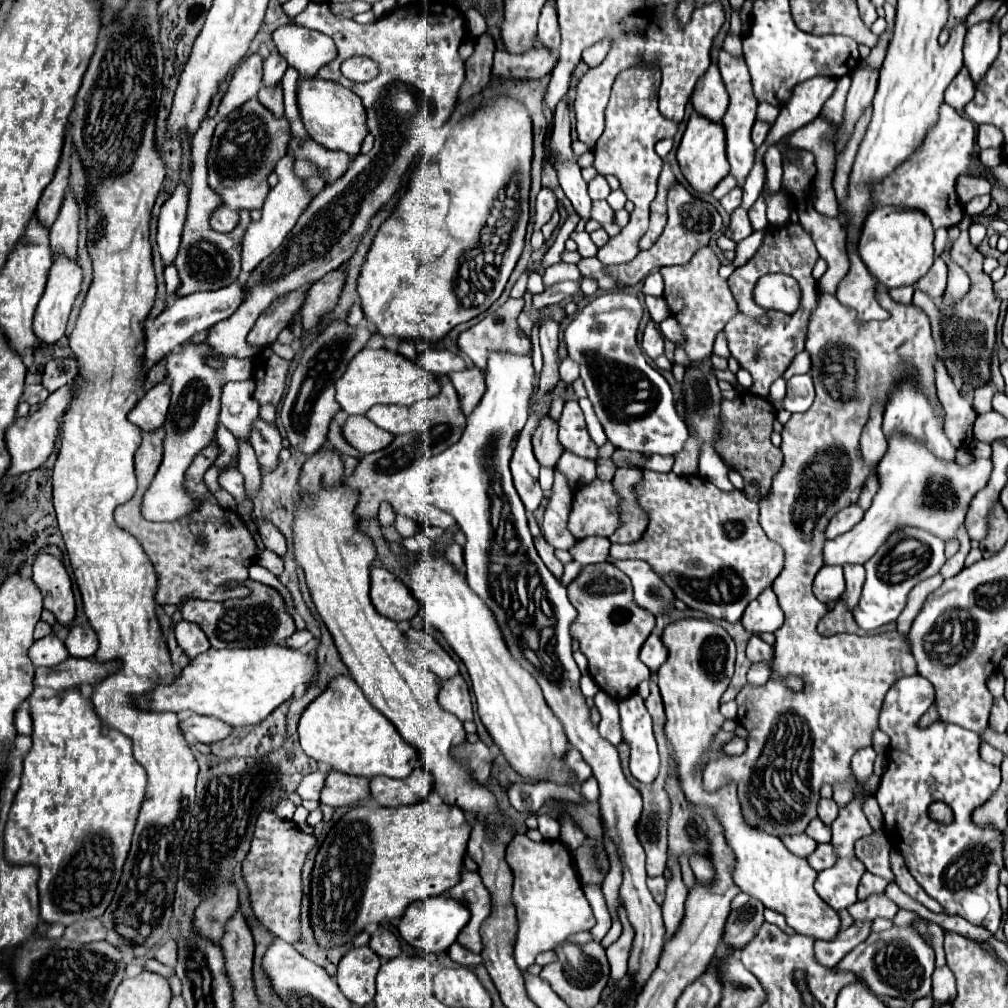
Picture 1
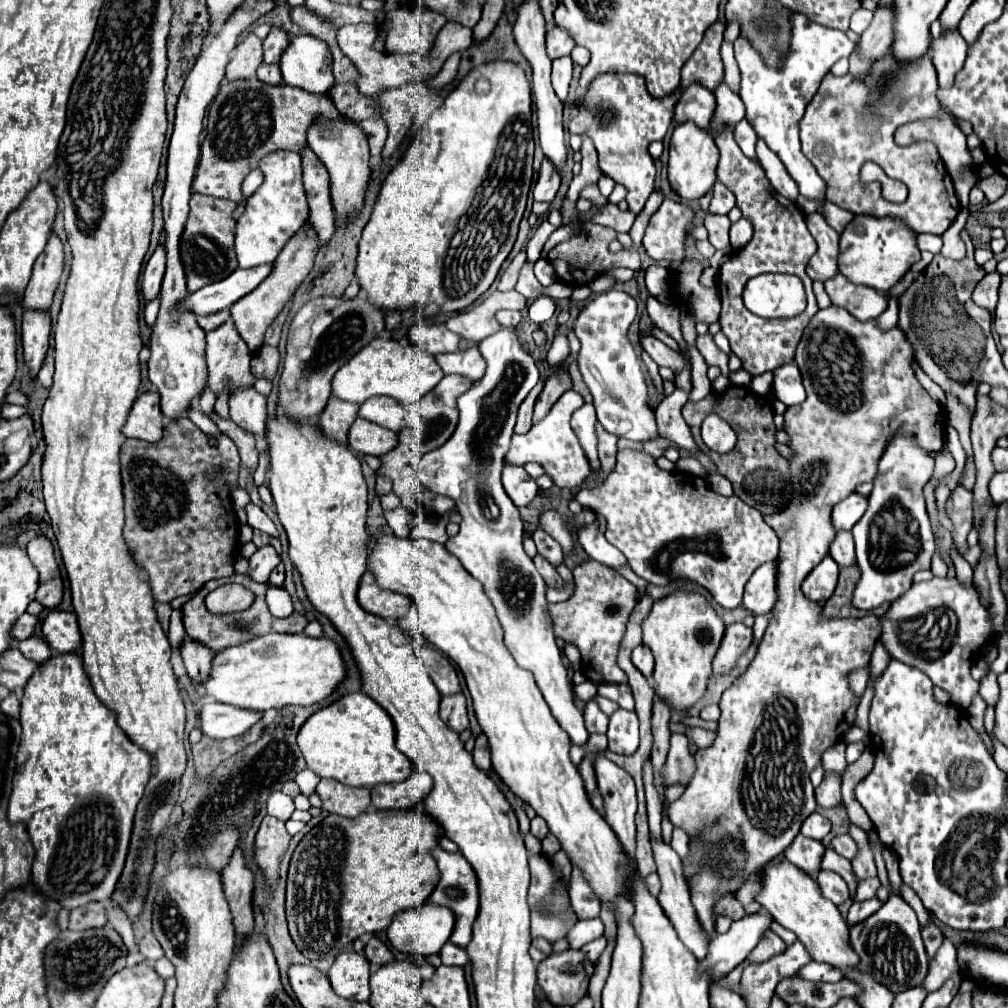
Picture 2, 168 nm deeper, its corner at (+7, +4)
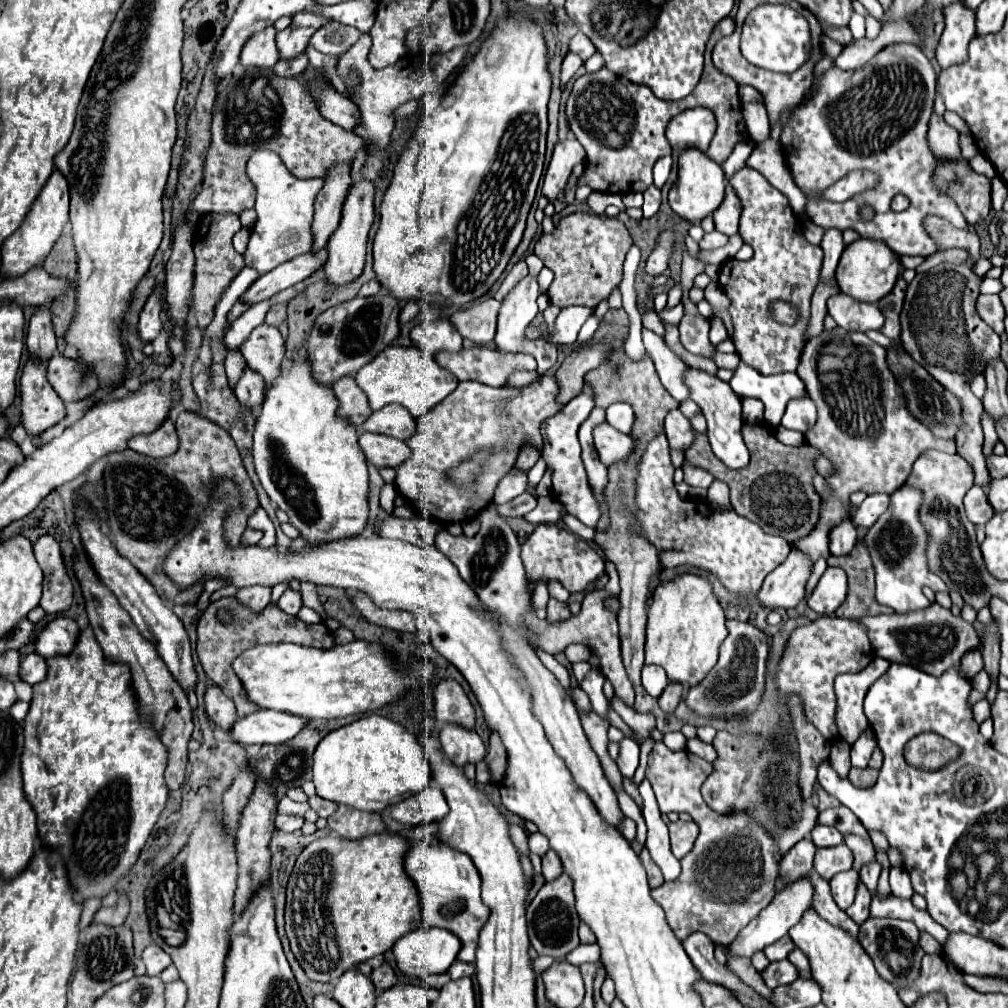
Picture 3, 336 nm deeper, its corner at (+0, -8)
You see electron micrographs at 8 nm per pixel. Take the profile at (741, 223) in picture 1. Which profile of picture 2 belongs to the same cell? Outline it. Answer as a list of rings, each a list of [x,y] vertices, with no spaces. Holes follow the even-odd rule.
[[[715,214],[705,216],[705,228],[709,232],[709,242],[717,250],[723,250],[729,246],[729,226],[731,222],[727,216],[715,216]]]

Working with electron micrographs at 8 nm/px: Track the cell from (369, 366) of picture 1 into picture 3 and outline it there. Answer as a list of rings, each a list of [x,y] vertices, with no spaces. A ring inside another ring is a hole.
[[[388,346],[386,350],[382,350],[382,354],[378,354],[378,358],[362,366],[362,370],[358,370],[354,380],[366,394],[372,410],[380,410],[386,404],[400,404],[414,418],[424,416],[432,406],[442,402],[446,394],[450,394],[458,386],[458,380],[454,378],[454,374],[438,366],[438,362],[430,354],[418,350],[416,346],[412,348]]]

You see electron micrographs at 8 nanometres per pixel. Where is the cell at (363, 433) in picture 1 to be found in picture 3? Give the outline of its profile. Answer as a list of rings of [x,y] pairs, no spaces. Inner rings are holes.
[[[364,432],[364,434],[360,434],[358,444],[360,444],[366,460],[378,468],[386,468],[386,466],[396,468],[410,456],[410,448],[404,440],[396,440],[392,436],[384,436],[384,434]]]

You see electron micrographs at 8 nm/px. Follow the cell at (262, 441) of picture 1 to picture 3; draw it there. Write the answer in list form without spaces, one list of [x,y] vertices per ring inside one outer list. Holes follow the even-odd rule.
[[[246,368],[246,372],[242,374],[240,382],[234,388],[234,394],[244,408],[248,408],[254,416],[258,416],[264,402],[264,394],[266,394],[260,374],[254,374],[254,370]]]

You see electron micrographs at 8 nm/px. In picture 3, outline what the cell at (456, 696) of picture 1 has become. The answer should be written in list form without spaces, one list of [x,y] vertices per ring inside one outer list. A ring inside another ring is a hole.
[[[458,724],[442,726],[440,744],[442,744],[442,750],[448,754],[448,758],[458,766],[464,766],[466,762],[476,764],[486,754],[486,746],[480,740],[480,736],[474,730]]]

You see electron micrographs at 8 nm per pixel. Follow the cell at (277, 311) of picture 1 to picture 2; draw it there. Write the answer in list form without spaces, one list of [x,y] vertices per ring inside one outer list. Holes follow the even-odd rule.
[[[307,220],[305,226],[301,226],[299,234],[295,234],[287,246],[281,250],[279,258],[275,260],[275,268],[273,268],[273,274],[269,278],[265,278],[253,292],[249,292],[247,296],[243,296],[241,300],[235,302],[235,306],[231,306],[231,316],[235,320],[235,326],[237,326],[237,332],[245,343],[249,350],[256,351],[264,342],[265,330],[267,326],[277,318],[277,314],[281,312],[283,304],[287,300],[291,300],[293,292],[297,290],[297,286],[307,278],[307,274],[311,272],[313,268],[313,260],[315,260],[315,250],[317,250],[317,238],[311,238],[311,234],[303,234],[303,230],[307,230],[307,226],[313,228],[313,224]]]

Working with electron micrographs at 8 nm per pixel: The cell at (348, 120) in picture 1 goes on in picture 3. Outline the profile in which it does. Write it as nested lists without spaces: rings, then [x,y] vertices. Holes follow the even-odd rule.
[[[358,180],[350,186],[344,206],[342,206],[342,220],[338,230],[330,236],[328,240],[328,260],[326,260],[326,278],[334,284],[346,284],[352,282],[364,268],[364,254],[366,254],[366,242],[368,242],[368,232],[374,224],[374,194],[376,186],[372,180]]]

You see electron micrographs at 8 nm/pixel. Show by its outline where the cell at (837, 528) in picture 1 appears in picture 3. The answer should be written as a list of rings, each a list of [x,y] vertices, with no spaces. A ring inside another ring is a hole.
[[[870,494],[856,508],[856,514],[850,520],[852,520],[852,524],[856,528],[870,528],[880,518],[880,514],[886,510],[888,504],[890,504],[890,496],[888,494]]]

